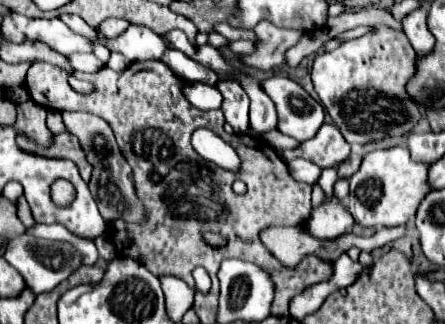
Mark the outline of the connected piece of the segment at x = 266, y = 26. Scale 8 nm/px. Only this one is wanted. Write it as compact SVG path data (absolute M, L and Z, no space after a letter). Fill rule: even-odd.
M261 21L253 31L257 35L257 49L253 53L239 55L239 61L261 71L271 71L279 65L285 65L287 49L293 47L303 35L301 31L279 29L267 21Z

